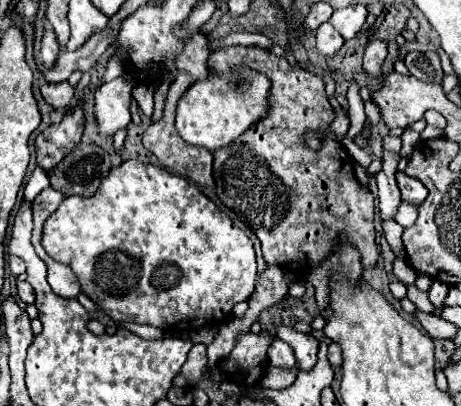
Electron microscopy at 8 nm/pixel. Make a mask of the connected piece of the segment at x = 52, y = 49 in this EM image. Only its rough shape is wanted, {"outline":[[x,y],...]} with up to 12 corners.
{"outline":[[52,29],[42,37],[42,61],[52,67],[58,57],[58,39]]}

